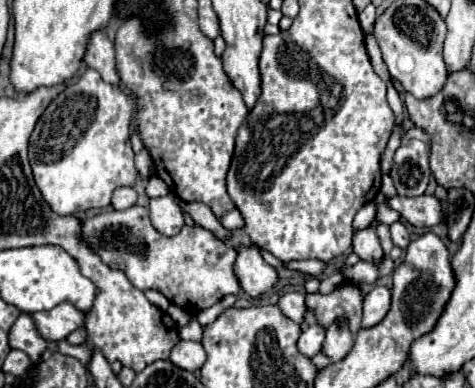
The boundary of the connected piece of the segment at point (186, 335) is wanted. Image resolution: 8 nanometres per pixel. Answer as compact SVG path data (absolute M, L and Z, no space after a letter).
M193 320L191 324L187 324L185 328L181 328L179 330L179 338L181 340L201 340L201 334L203 334L203 330L201 330L201 326L199 326L199 322L197 320Z

